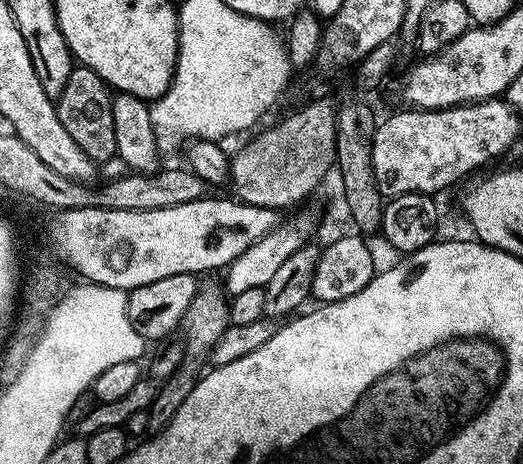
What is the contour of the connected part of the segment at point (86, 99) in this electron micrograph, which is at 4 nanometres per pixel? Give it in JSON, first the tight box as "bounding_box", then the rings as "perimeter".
{"bounding_box":[55,65,117,164],"perimeter":[[[76,65],[69,72],[69,80],[55,102],[56,116],[65,126],[74,143],[96,164],[103,164],[116,157],[117,136],[113,136],[112,91],[97,72],[88,66]]]}

